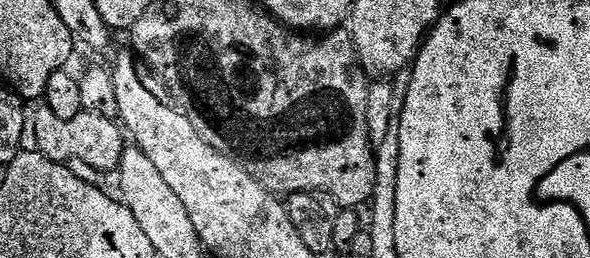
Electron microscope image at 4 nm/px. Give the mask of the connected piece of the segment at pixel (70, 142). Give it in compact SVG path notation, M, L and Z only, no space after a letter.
M44 105L35 110L35 115L38 151L44 157L54 163L67 165L72 161L85 161L97 171L117 172L128 143L123 128L115 120L82 110L76 117L72 117L72 121L60 121L60 117L56 117L56 113Z

